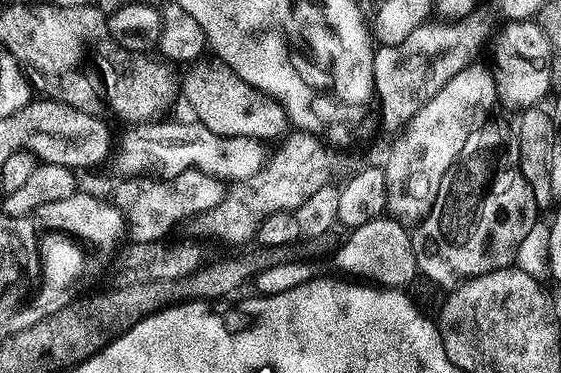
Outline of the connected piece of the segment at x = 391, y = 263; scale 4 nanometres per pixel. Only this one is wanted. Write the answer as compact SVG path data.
M378 216L370 218L366 223L358 228L351 229L348 238L344 238L334 254L336 264L344 271L354 275L351 277L362 279L363 281L378 285L379 287L401 289L407 287L413 278L417 277L419 268L417 259L414 258L413 242L409 229L398 220L393 220L389 216Z

